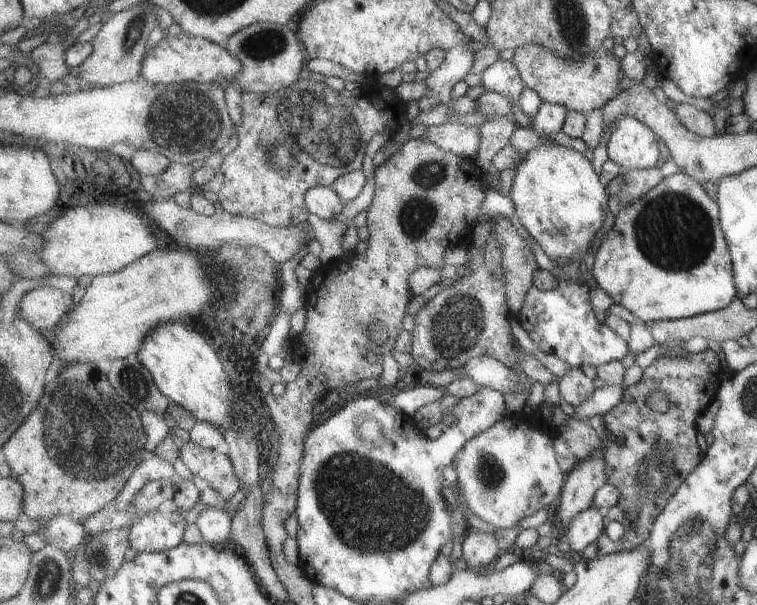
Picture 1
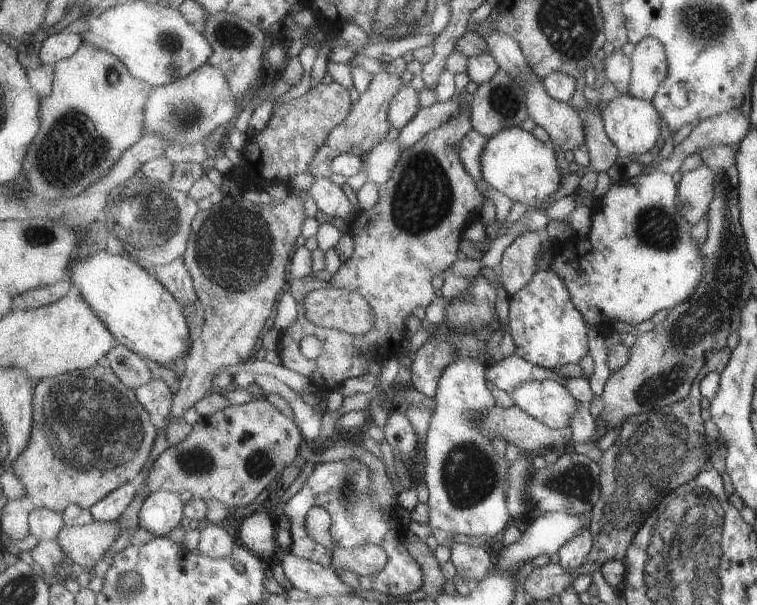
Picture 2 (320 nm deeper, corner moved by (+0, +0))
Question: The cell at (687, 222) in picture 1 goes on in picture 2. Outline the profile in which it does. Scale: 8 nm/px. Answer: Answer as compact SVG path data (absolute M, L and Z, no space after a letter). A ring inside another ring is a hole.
M659 169L650 173L640 173L630 179L616 181L613 183L611 190L602 198L601 208L593 216L592 227L587 238L581 238L581 236L575 234L571 240L567 240L565 244L560 244L561 248L559 246L553 248L553 258L549 268L552 268L565 281L572 294L575 306L583 313L589 329L597 327L599 330L608 332L614 321L626 322L630 325L639 324L639 322L645 322L645 320L653 318L659 310L666 309L669 312L675 305L691 298L694 293L693 288L696 290L697 283L700 283L700 278L704 275L704 256L700 253L700 249L697 248L693 236L691 236L692 224L689 224L689 221L680 213L678 208L678 190L678 182L673 180L672 174Z

